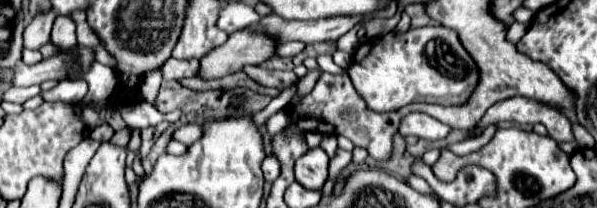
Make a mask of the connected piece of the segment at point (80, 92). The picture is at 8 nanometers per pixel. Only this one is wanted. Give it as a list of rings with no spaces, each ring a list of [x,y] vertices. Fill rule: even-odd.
[[[68,79],[68,81],[60,81],[52,91],[42,93],[44,101],[64,101],[64,103],[80,103],[86,97],[88,91],[88,83],[82,79]]]

